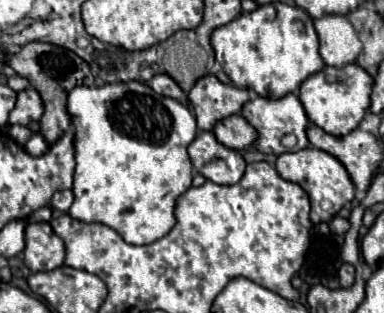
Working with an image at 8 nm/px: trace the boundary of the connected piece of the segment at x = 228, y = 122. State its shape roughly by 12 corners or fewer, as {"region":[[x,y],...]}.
{"region":[[242,115],[218,121],[214,135],[222,145],[244,151],[254,145],[254,127]]}

